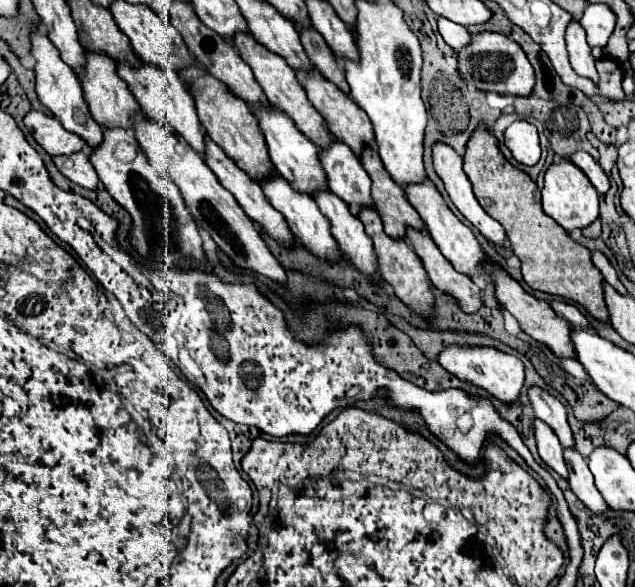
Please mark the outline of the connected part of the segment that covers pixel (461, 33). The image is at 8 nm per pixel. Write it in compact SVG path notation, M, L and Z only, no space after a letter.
M439 17L439 33L445 39L445 43L451 45L455 51L463 49L463 45L467 45L467 41L471 41L471 33L467 31L467 27L457 25L443 17Z

